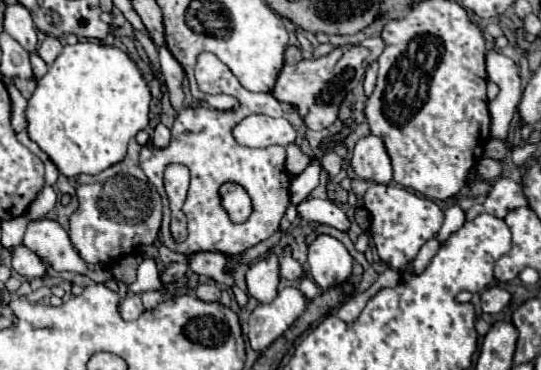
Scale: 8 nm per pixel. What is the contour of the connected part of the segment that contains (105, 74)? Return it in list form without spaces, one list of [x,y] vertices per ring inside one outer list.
[[[78,42],[74,46],[64,46],[62,54],[48,68],[46,76],[38,80],[38,88],[28,100],[26,108],[28,134],[64,176],[98,174],[112,164],[118,164],[126,156],[130,138],[148,126],[150,102],[150,84],[138,64],[124,50],[104,42]]]

